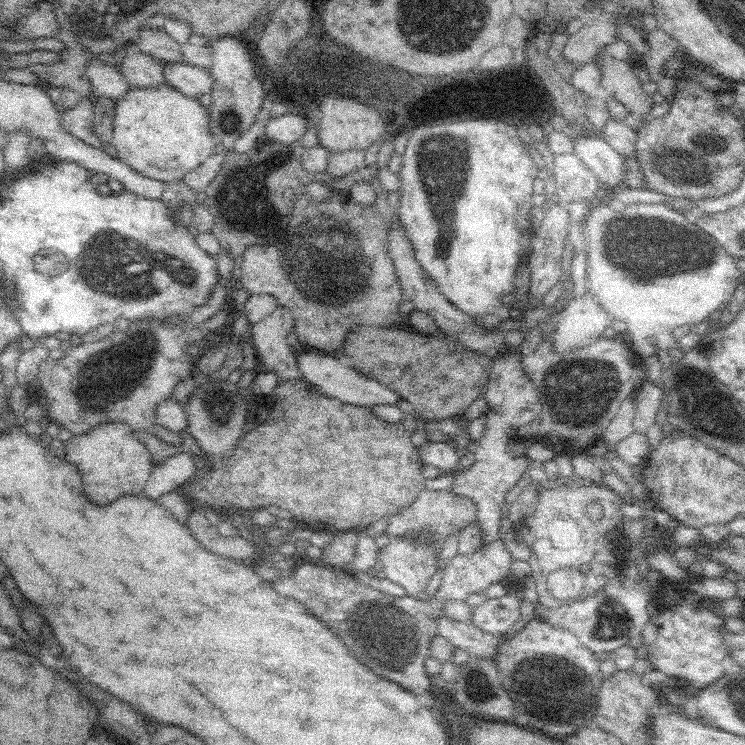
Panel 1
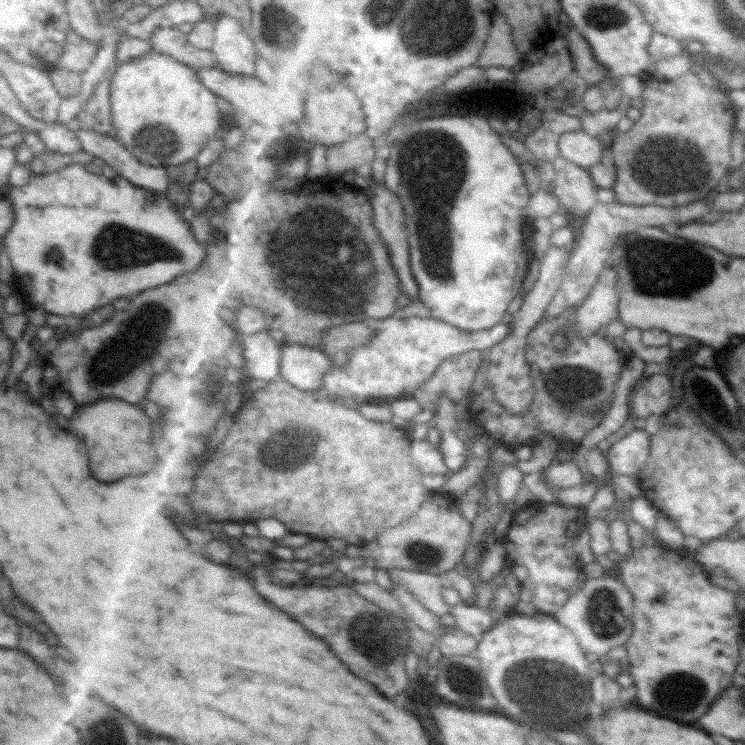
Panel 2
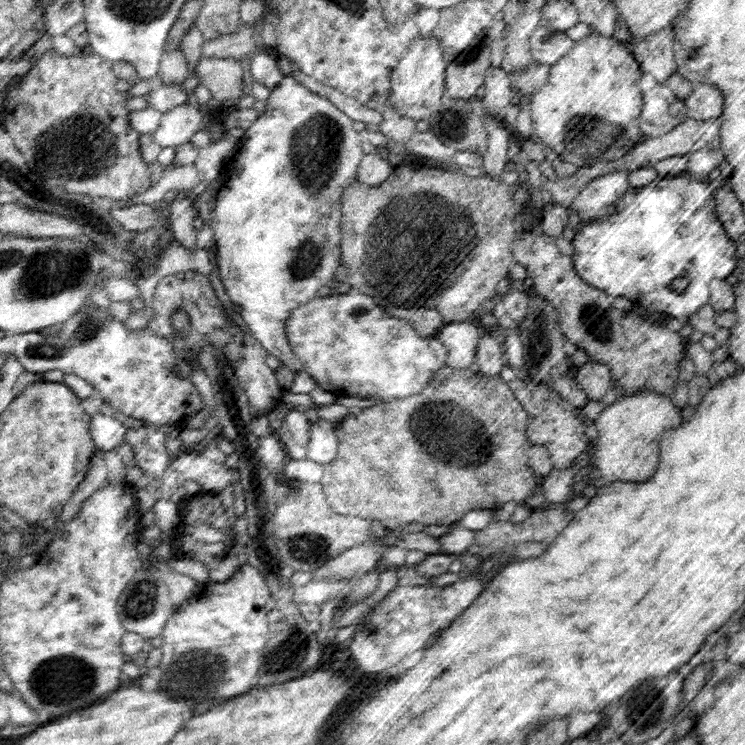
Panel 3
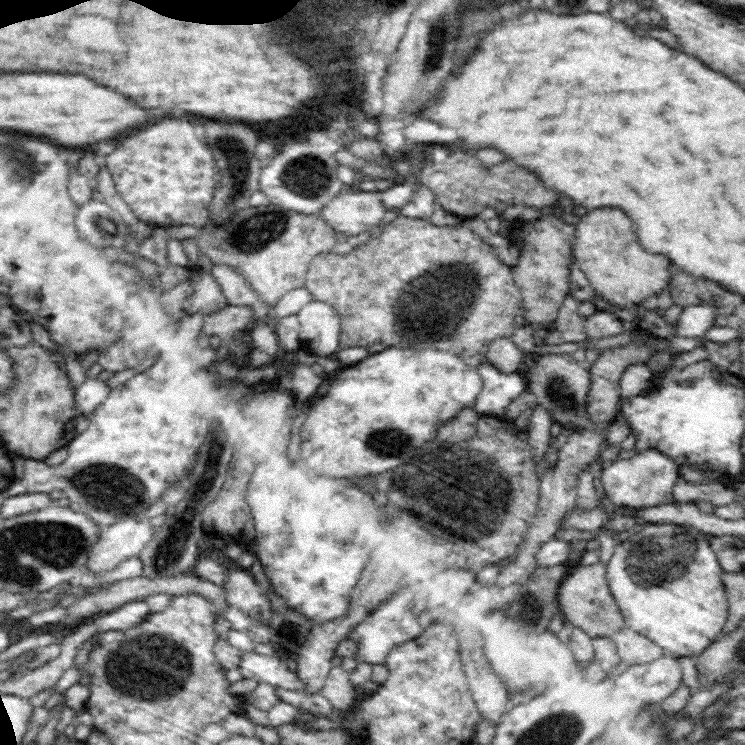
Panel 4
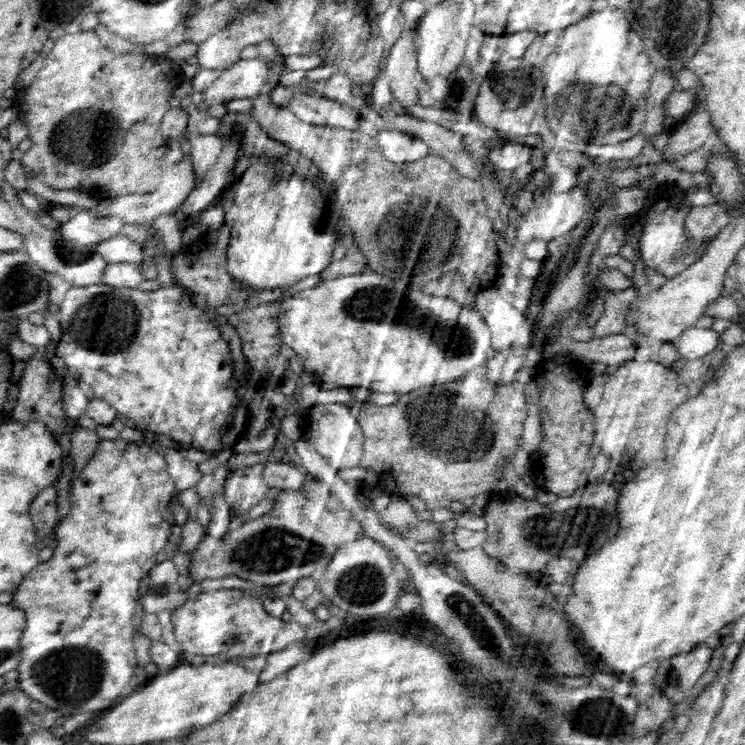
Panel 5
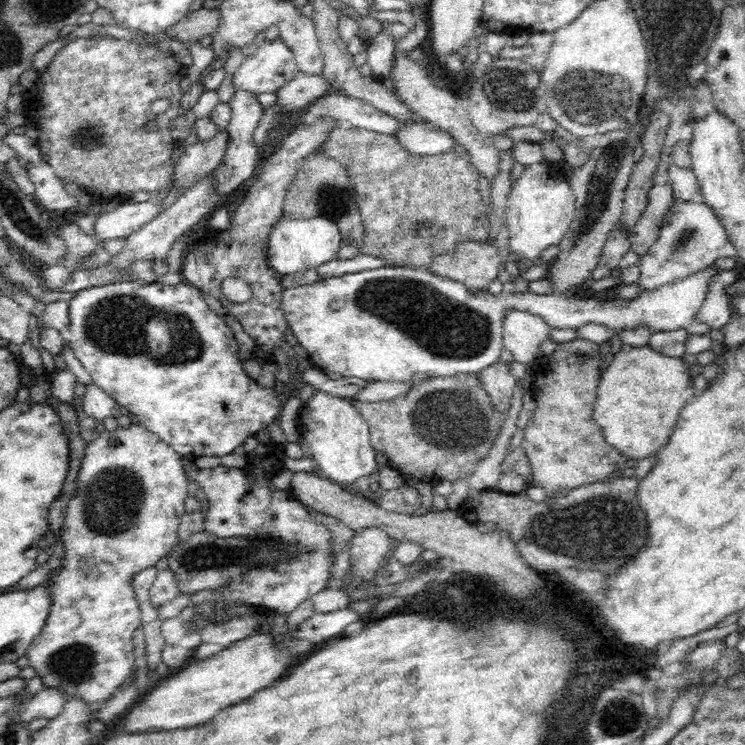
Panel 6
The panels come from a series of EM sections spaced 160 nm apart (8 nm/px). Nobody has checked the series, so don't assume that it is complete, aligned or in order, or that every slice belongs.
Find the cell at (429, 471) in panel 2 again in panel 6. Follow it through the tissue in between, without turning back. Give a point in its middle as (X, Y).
(336, 432)

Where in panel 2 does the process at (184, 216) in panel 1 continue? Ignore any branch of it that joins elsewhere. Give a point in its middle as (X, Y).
(179, 178)

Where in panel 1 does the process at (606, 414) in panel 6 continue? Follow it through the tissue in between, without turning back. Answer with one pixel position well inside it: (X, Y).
(112, 462)

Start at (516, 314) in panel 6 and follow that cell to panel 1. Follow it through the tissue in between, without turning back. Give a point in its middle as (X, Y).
(321, 371)

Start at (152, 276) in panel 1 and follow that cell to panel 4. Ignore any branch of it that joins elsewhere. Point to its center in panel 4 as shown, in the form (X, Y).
(700, 425)

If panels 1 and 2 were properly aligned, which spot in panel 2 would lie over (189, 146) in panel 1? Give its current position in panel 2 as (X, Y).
(192, 137)

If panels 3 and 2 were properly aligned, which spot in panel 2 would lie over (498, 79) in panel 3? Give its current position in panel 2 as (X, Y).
(250, 70)

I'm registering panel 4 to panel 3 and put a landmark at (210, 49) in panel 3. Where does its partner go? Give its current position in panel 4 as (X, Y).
(297, 722)

